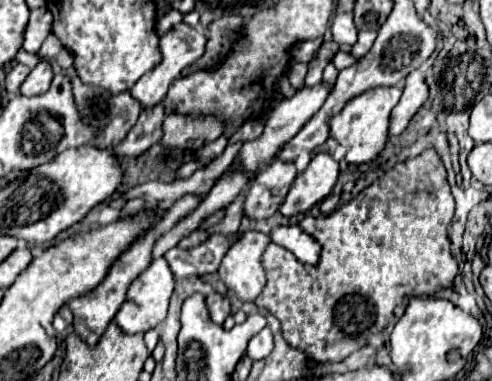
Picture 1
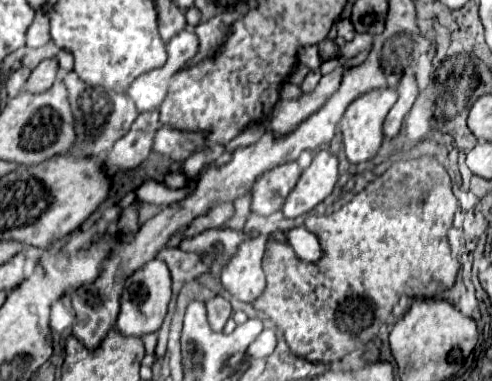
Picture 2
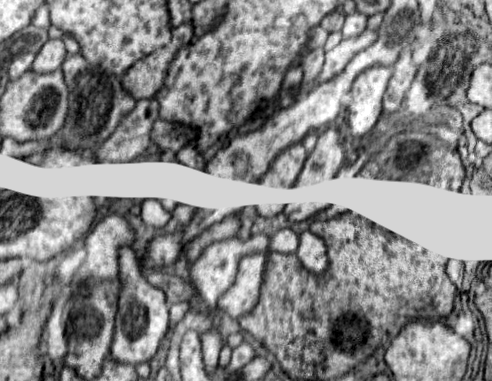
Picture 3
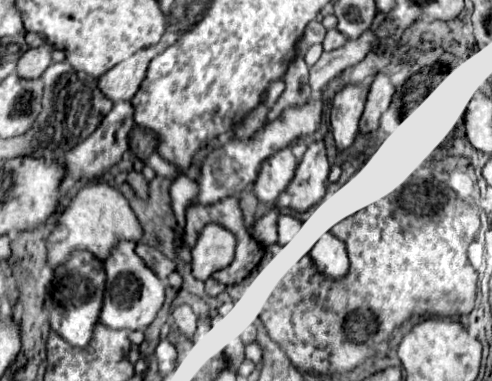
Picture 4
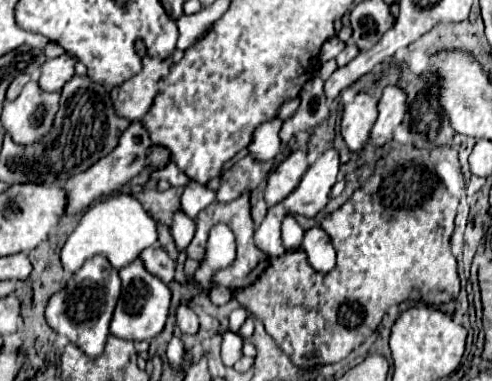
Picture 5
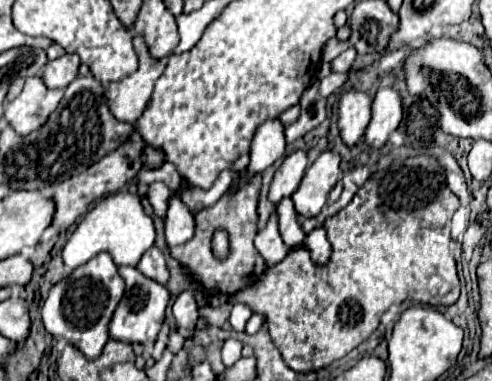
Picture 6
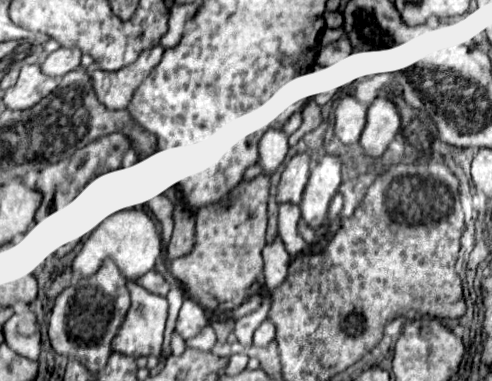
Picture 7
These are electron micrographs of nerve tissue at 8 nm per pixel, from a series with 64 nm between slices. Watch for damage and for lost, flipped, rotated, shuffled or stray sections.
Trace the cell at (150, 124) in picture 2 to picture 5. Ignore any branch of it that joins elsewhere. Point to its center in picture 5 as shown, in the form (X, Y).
(115, 169)

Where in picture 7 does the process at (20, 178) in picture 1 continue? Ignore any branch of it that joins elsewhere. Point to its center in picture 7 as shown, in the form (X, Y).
(9, 211)

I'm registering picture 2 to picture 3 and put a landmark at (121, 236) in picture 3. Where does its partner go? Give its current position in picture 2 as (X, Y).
(123, 219)

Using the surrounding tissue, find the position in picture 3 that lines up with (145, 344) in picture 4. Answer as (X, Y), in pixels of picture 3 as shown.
(149, 379)

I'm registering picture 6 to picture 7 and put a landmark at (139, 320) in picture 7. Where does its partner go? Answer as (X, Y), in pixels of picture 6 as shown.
(134, 308)

